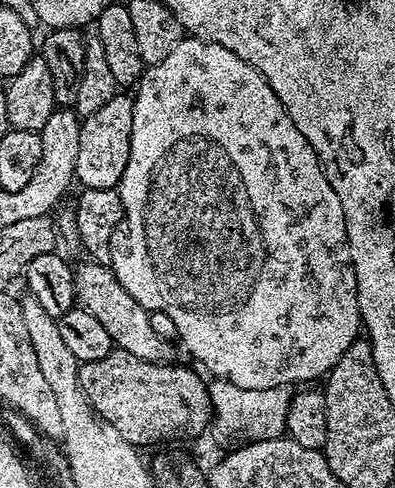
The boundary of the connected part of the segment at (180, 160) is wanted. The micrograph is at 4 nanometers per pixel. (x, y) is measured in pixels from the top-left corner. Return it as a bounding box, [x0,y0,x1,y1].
[111,37,361,389]

